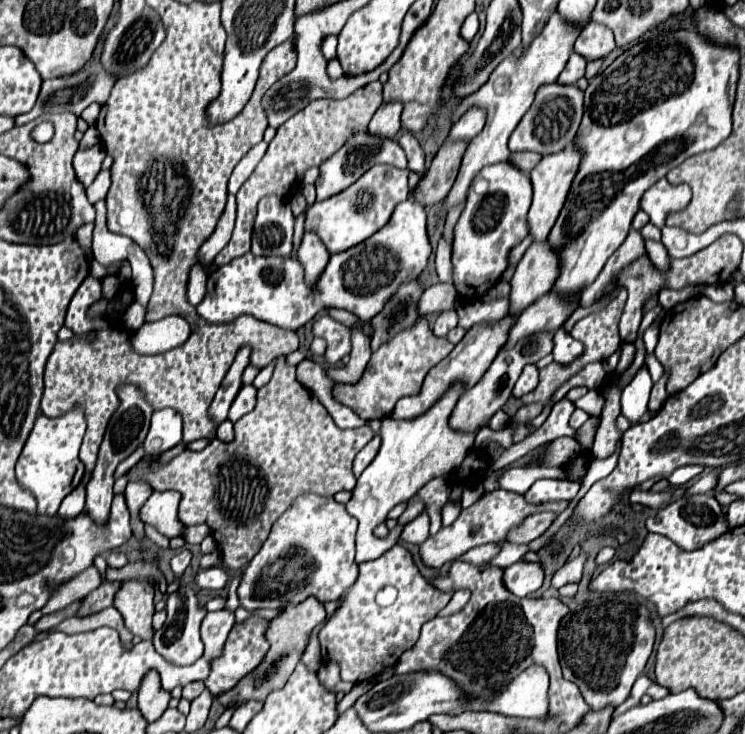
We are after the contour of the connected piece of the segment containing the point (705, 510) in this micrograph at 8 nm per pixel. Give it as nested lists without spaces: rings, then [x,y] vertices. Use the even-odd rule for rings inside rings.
[[[692,495],[692,497],[678,497],[670,505],[660,507],[654,515],[646,519],[646,529],[650,533],[660,533],[674,541],[684,551],[694,551],[704,543],[720,537],[728,531],[728,521],[722,517],[722,507],[712,495]]]

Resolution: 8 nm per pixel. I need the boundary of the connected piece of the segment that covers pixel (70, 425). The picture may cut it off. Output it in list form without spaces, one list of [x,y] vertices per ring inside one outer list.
[[[74,407],[70,413],[64,413],[56,419],[38,417],[36,425],[24,445],[24,451],[16,463],[16,477],[20,485],[34,493],[38,501],[38,513],[56,515],[62,499],[78,487],[84,475],[84,465],[78,459],[78,449],[86,431],[86,419],[82,409]]]

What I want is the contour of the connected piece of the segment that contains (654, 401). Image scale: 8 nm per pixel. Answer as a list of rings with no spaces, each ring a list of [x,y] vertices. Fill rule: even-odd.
[[[664,373],[662,379],[654,383],[654,387],[652,387],[652,395],[650,395],[650,403],[648,403],[648,411],[658,411],[658,409],[662,407],[662,403],[668,399],[668,393],[666,393],[666,381],[668,381],[668,373]]]

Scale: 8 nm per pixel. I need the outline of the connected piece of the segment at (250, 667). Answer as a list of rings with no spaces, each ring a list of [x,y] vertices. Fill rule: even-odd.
[[[252,615],[252,617],[248,617],[246,621],[236,623],[236,625],[232,627],[232,631],[230,631],[226,643],[224,643],[222,653],[220,653],[218,657],[210,659],[210,675],[204,679],[204,685],[206,685],[206,689],[212,693],[212,697],[218,697],[218,695],[234,689],[236,683],[238,683],[242,677],[246,677],[250,671],[254,671],[254,669],[260,665],[260,661],[264,659],[266,651],[270,649],[270,643],[268,643],[268,639],[266,639],[268,625],[270,625],[268,619],[262,619],[262,617],[258,617],[258,615]]]

